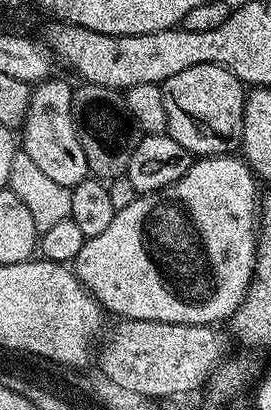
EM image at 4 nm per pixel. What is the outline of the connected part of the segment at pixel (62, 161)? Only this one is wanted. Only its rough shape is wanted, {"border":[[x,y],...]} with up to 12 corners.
{"border":[[74,85],[32,89],[23,150],[72,189],[90,175],[73,121]]}

